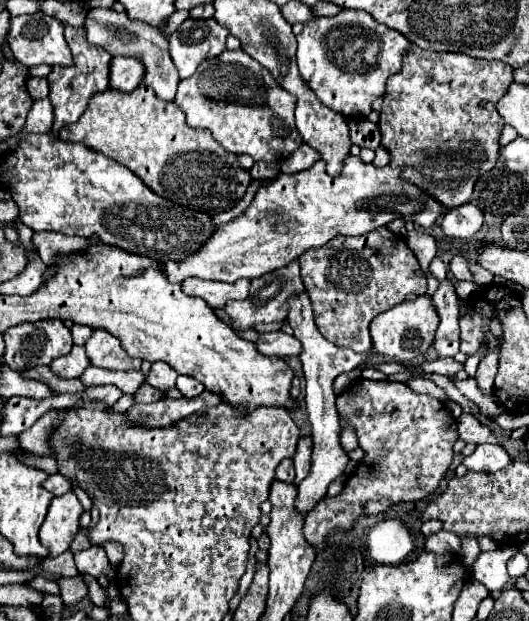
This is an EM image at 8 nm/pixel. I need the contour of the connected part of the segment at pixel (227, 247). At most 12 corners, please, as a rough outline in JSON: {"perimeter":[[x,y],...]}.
{"perimeter":[[350,154],[262,186],[188,276],[252,280],[338,234],[396,218],[430,228],[444,210]]}

